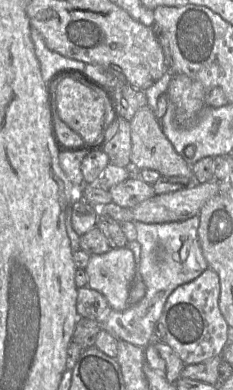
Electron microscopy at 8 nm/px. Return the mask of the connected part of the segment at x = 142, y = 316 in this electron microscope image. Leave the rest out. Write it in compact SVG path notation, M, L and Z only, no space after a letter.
M196 215L184 221L167 223L133 222L137 230L137 241L141 245L140 264L137 275L146 285L144 297L123 311L109 309L101 318L100 328L117 340L146 348L154 339L156 323L161 317L169 295L180 285L186 284L209 268L203 255L198 228L200 217Z

